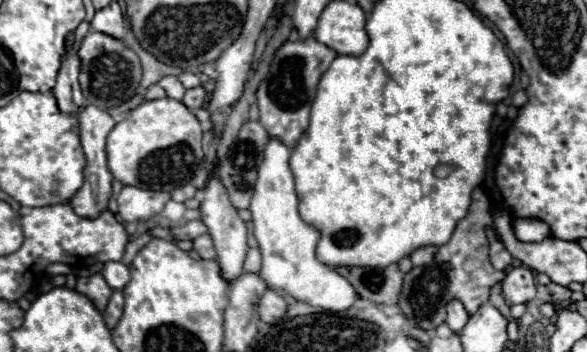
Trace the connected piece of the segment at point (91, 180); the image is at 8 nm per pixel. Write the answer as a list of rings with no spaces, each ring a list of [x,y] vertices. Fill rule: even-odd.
[[[86,106],[84,112],[80,112],[80,116],[78,116],[78,122],[80,122],[80,140],[82,140],[82,148],[84,148],[84,154],[86,154],[86,168],[84,168],[84,184],[70,198],[70,206],[82,218],[98,218],[108,208],[108,202],[112,198],[114,176],[108,170],[106,138],[112,132],[112,128],[116,126],[116,120],[108,112],[96,108],[96,106]]]

